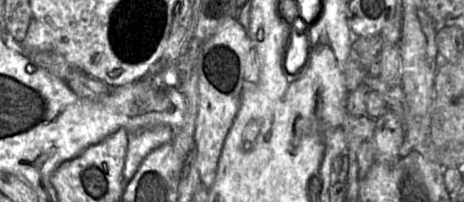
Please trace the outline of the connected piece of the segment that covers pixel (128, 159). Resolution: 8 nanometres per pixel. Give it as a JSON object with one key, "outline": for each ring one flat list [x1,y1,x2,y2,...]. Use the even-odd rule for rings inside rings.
{"outline":[[155,126,141,131,128,132,128,145,123,168,127,183,136,173,144,158,154,149,173,141,176,132,169,126]]}

